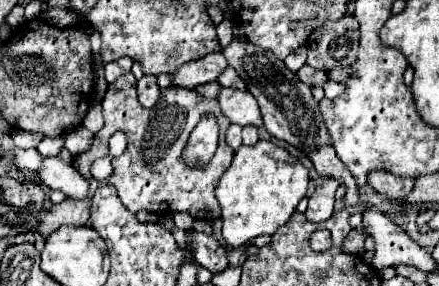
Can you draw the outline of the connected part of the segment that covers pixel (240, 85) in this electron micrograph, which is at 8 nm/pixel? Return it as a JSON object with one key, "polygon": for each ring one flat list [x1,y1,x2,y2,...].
{"polygon":[[228,67,228,71,224,71,224,75,220,75,218,83,222,87,232,87,232,89,238,89,238,91,248,91,246,85,244,85,244,81,240,79,240,75,232,67]]}

